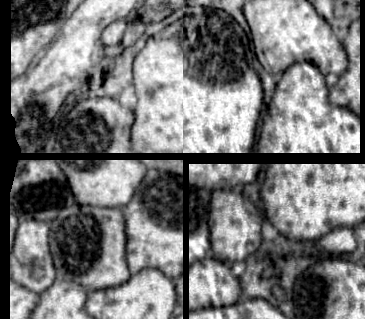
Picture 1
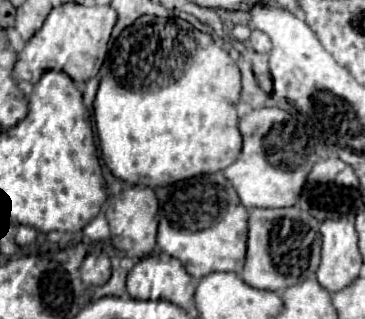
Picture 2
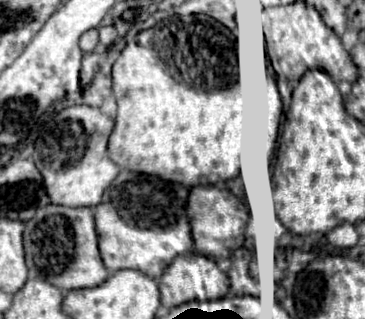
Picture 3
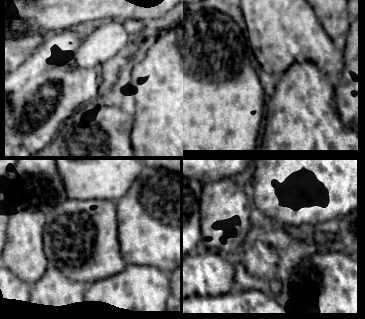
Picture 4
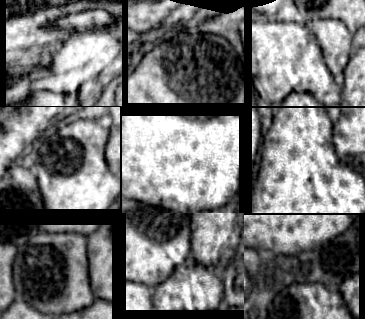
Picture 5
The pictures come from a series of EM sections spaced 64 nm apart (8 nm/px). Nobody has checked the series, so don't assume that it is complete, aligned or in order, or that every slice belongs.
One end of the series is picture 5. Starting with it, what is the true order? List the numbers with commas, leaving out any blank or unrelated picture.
5, 4, 2, 3, 1

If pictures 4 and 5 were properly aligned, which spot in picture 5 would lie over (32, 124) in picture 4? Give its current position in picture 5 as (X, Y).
(5, 134)

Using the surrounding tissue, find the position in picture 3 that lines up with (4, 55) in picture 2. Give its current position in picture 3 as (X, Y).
(363, 55)

